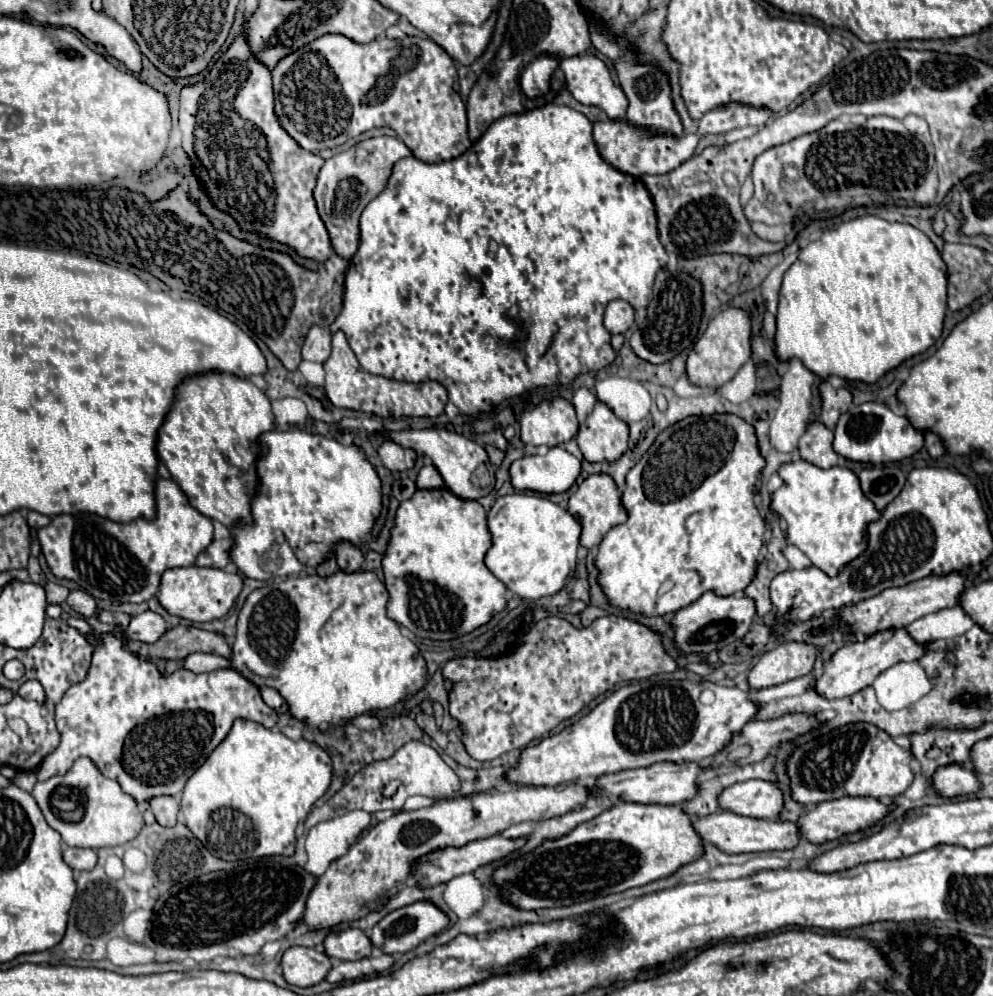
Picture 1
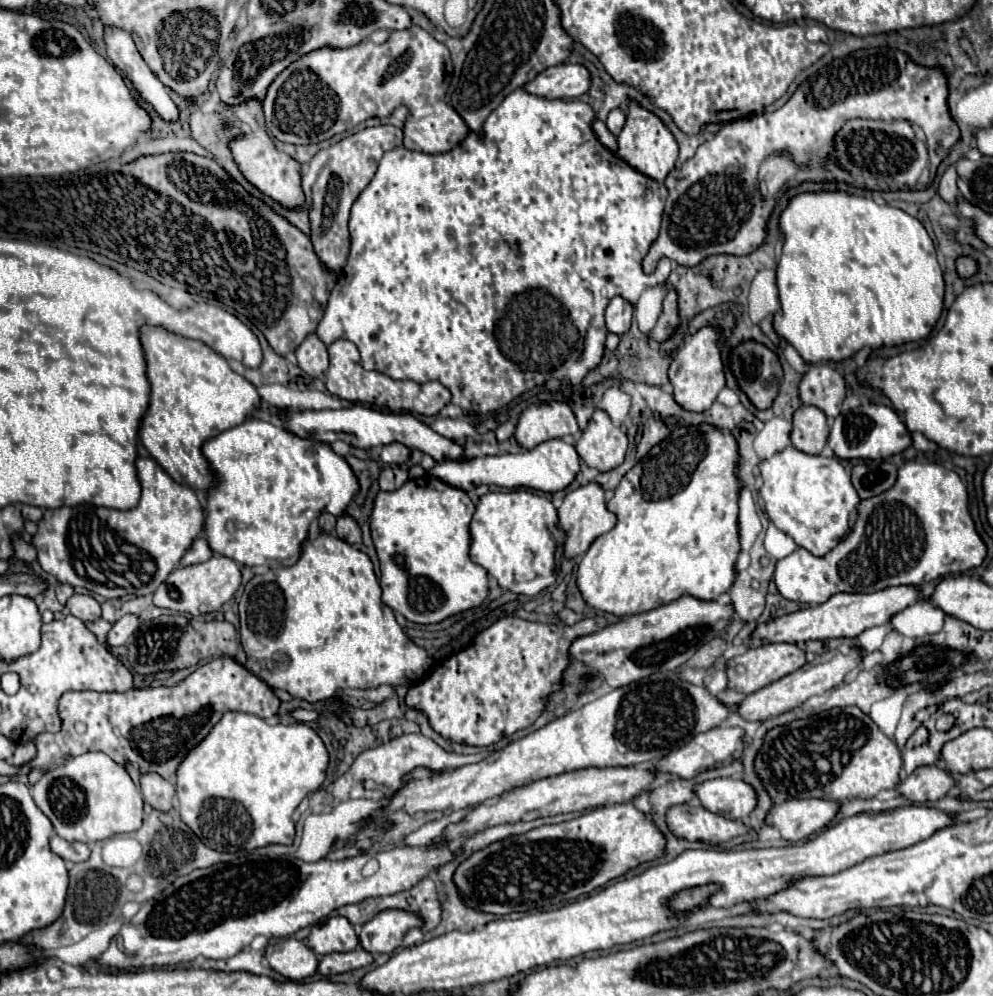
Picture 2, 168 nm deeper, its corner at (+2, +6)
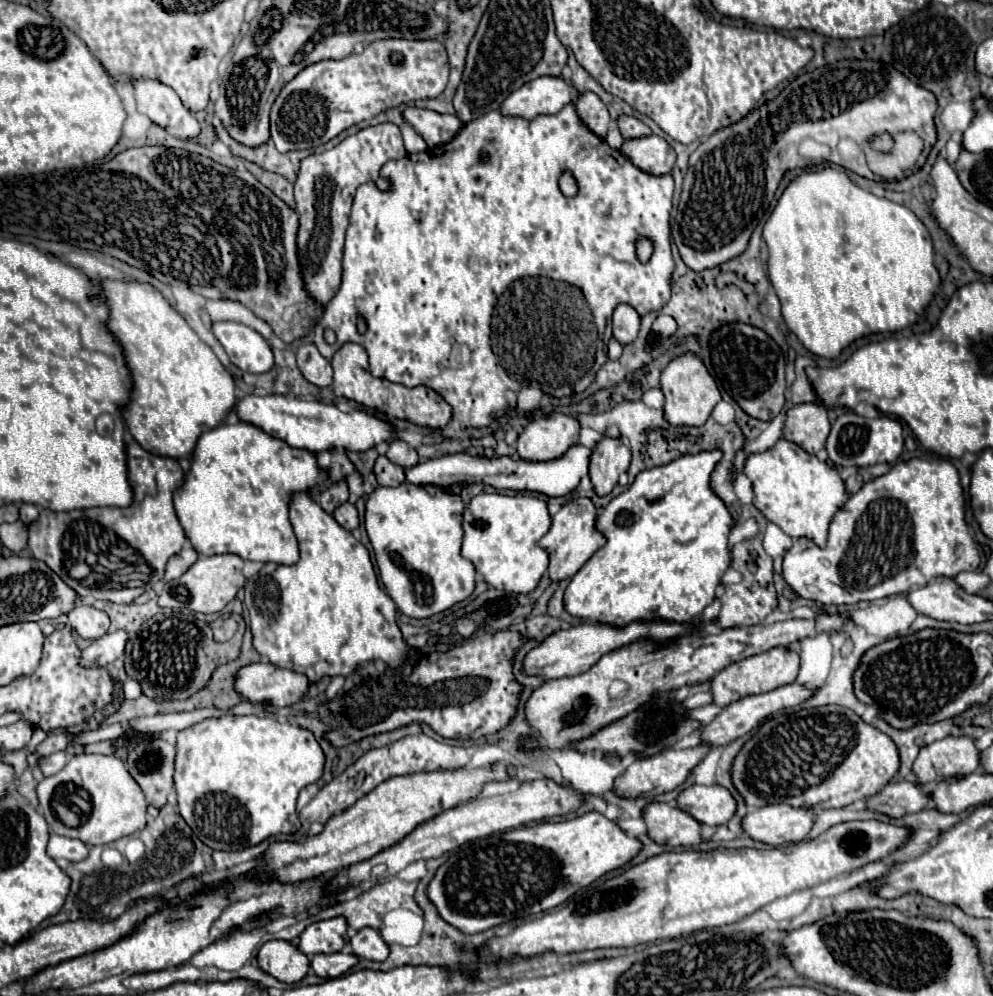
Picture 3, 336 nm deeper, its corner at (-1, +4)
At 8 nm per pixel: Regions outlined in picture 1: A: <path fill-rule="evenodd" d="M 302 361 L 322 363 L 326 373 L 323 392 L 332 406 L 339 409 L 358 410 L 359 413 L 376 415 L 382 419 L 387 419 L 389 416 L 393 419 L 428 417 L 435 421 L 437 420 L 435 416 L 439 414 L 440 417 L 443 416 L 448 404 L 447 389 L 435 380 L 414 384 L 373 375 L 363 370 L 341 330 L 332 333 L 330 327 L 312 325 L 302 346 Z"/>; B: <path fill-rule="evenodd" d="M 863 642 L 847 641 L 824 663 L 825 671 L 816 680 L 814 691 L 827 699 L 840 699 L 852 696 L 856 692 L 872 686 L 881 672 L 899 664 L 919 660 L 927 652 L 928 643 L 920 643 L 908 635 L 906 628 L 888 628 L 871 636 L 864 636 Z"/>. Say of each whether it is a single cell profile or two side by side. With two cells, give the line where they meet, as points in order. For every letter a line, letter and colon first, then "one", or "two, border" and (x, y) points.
A: two, border (332, 333), (331, 351), (323, 363)
B: one

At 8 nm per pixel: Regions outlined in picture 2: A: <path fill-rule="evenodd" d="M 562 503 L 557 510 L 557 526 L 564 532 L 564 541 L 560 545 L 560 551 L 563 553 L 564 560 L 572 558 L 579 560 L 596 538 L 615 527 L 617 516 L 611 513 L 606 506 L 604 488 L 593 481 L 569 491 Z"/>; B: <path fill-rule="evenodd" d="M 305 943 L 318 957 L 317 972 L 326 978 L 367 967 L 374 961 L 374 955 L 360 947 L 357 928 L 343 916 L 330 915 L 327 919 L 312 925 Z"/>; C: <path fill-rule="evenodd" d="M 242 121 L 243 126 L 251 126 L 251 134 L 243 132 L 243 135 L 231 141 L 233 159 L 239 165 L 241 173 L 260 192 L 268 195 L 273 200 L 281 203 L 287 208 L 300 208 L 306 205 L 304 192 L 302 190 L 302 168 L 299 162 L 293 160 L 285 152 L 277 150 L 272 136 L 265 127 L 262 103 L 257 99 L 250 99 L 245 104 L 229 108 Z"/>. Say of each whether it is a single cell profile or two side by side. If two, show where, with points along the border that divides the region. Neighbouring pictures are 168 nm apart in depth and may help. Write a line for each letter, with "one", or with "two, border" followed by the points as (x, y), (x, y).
A: one
B: two, border (359, 947), (357, 946), (348, 951), (324, 953), (318, 957)
C: one

